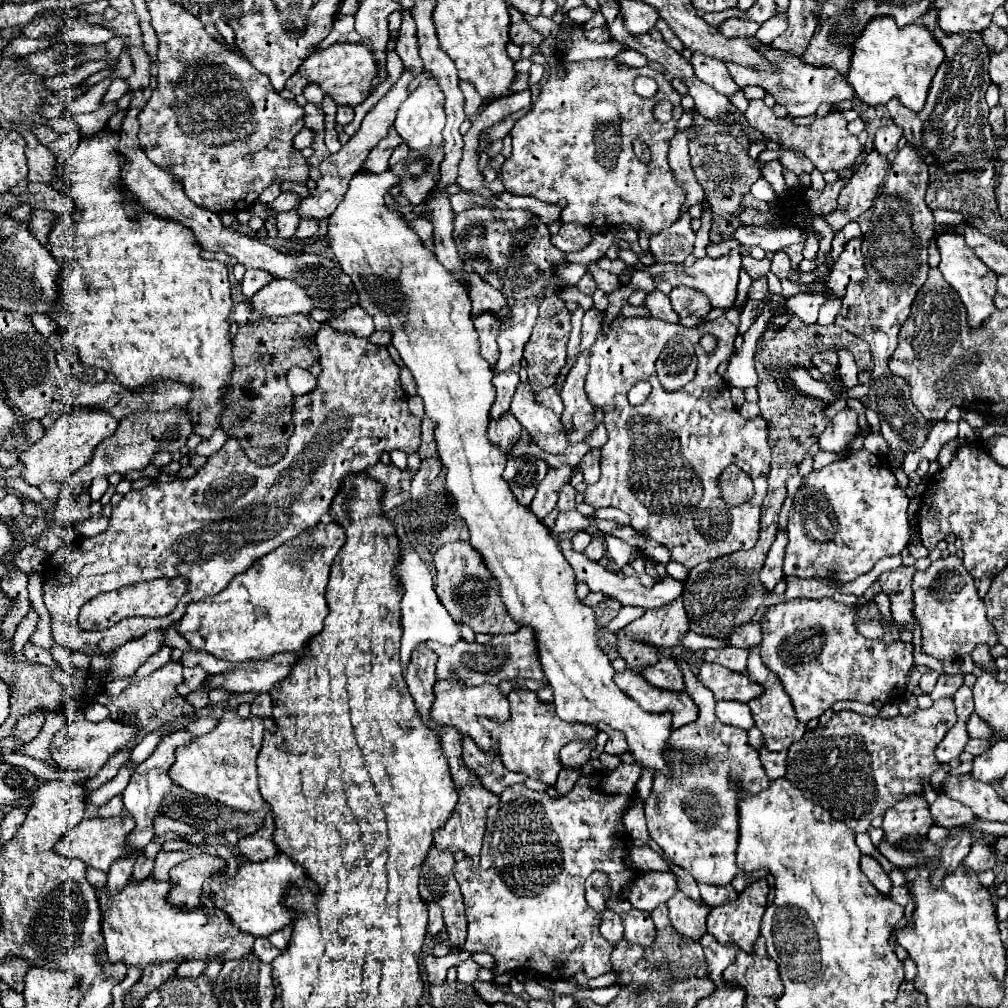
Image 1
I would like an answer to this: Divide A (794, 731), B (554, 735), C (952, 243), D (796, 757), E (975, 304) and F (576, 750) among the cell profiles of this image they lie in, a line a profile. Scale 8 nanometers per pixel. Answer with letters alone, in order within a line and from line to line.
A
B
C E
D
F

